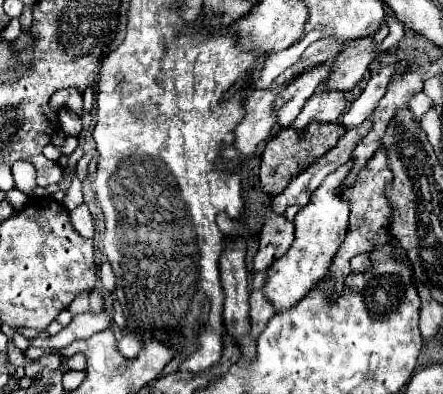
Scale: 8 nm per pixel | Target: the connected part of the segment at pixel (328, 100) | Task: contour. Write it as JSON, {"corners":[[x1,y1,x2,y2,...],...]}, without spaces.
{"corners":[[324,83,318,85,316,93,304,103,300,115,292,123,294,129,304,129,310,121,336,123,346,109,346,93,336,89,324,89]]}

